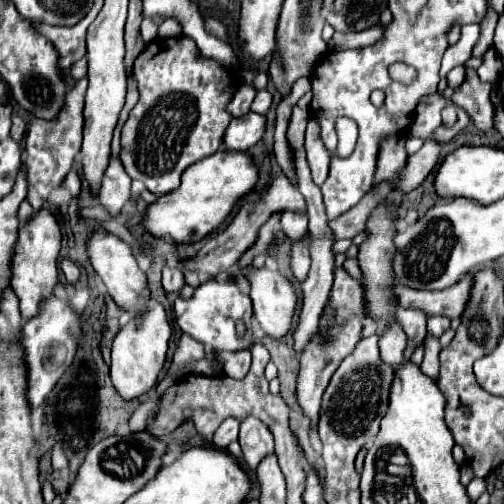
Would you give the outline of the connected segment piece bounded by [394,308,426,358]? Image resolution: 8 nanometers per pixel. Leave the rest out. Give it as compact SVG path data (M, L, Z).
M398 308L396 314L396 324L404 330L408 346L404 350L404 356L410 358L412 352L420 346L422 338L426 336L426 314L422 314L420 310L406 310L406 308Z

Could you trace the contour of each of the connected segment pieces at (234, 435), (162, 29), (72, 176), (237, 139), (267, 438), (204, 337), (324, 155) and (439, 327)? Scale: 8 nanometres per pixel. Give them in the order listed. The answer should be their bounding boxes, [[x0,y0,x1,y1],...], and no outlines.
[[214,420,238,450],[158,18,182,38],[64,170,82,196],[222,112,266,150],[240,418,274,472],[174,280,254,352],[306,118,332,186],[428,316,450,336]]

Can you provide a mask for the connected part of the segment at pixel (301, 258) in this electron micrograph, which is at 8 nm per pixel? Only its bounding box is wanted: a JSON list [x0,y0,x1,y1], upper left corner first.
[292,238,310,282]

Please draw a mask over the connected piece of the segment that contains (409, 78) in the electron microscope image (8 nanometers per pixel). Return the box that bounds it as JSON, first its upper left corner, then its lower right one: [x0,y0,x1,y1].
[389,62,417,85]

